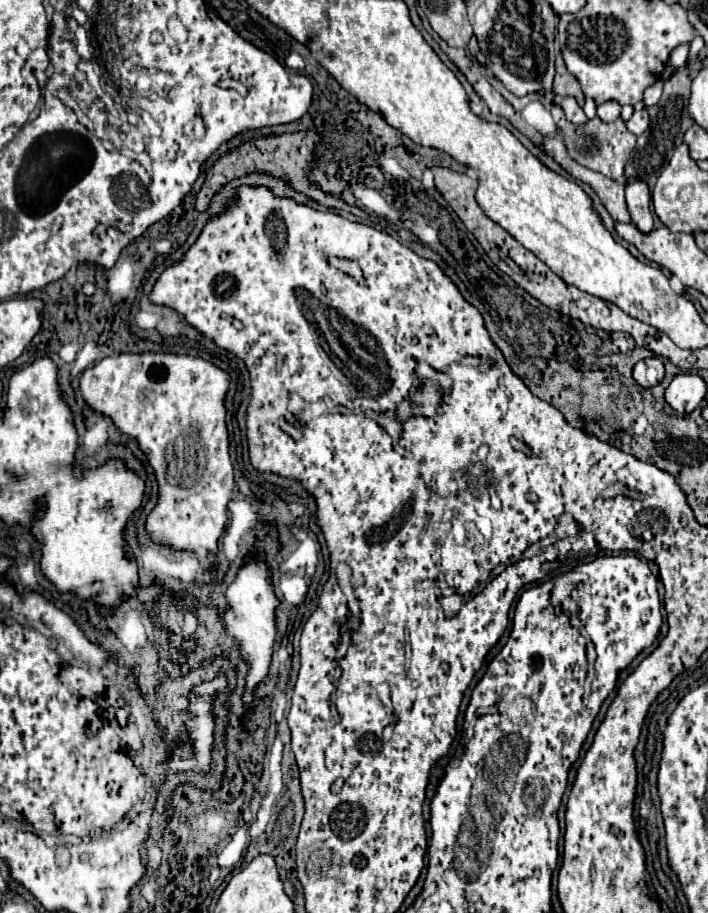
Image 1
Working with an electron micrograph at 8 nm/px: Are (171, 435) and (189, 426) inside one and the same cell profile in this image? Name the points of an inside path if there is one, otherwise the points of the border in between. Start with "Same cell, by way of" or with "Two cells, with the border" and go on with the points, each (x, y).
Same cell, by way of (179, 429)

